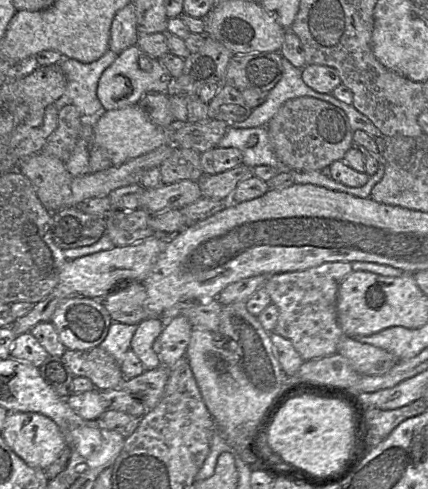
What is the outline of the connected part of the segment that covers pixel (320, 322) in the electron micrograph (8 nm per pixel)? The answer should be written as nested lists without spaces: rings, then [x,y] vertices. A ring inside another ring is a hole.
[[[327,262],[302,271],[283,272],[270,275],[264,287],[271,303],[279,310],[274,332],[288,339],[304,361],[319,359],[337,353],[337,346],[344,335],[337,317],[337,293],[342,281],[353,271],[350,262]]]

